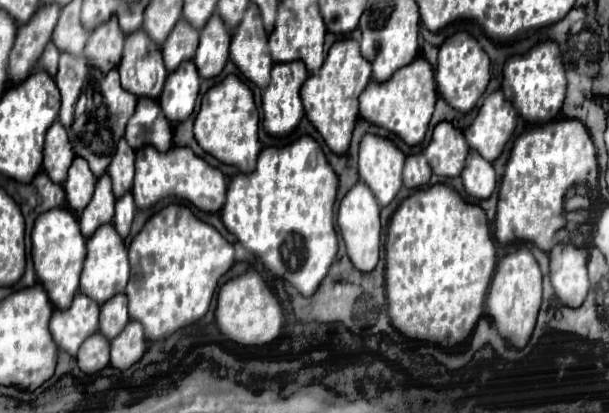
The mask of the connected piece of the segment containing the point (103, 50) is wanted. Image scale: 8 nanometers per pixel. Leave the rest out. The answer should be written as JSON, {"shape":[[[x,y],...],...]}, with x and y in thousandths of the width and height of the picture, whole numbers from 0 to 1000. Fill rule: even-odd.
{"shape":[[[181,46],[177,56],[164,61],[148,80],[138,114],[138,138],[154,167],[164,167],[164,177],[177,177],[197,153],[200,109],[204,80],[197,75],[194,51]]]}

